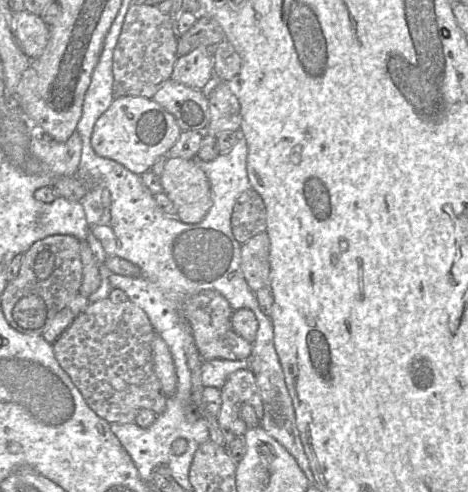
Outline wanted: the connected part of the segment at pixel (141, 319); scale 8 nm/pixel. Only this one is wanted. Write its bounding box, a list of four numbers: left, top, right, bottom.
[52,298,167,424]

